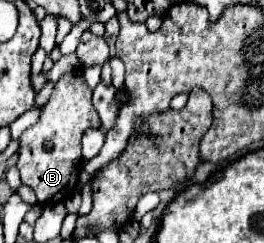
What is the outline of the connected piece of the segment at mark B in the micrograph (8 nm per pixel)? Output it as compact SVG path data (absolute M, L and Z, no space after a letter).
M73 72L63 76L43 106L41 118L35 126L27 128L21 134L19 162L17 168L21 172L21 182L31 186L37 194L37 202L59 204L67 200L77 190L77 174L81 162L81 136L87 128L99 128L97 112L91 106L91 88L85 84L81 72Z

